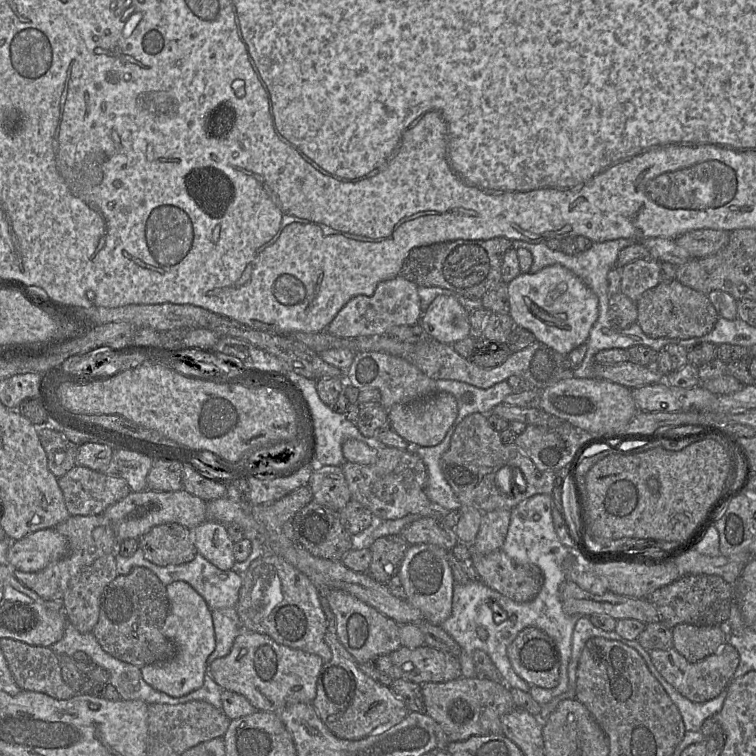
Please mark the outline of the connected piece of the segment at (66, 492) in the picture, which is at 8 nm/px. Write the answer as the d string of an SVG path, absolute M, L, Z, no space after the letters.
M77 465L58 478L58 484L71 516L102 514L131 492L124 479Z

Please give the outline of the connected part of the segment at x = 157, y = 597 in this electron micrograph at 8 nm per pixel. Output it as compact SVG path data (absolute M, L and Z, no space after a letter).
M136 567L128 575L118 575L103 591L97 624L92 630L101 647L111 656L139 668L171 660L177 654L175 644L164 636L162 627L168 614L166 586L149 569Z

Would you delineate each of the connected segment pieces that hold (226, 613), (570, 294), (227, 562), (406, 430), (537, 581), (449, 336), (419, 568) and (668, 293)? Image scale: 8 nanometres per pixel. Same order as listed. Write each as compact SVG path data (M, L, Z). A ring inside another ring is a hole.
M236 607L213 610L211 614L216 644L214 651L207 658L207 666L229 654L235 638L243 629Z
M553 264L540 271L520 273L508 283L509 315L515 326L531 331L536 340L567 355L584 344L599 315L596 294L572 271Z
M204 521L190 529L190 539L206 560L220 570L231 570L236 560L234 542L230 539L226 525L215 521Z
M439 392L429 398L407 404L396 404L387 411L388 422L395 432L410 446L432 447L439 444L454 423L458 413L456 398L447 392Z
M503 550L487 554L473 552L470 562L475 568L479 581L514 602L531 601L542 586L540 569L532 563L515 563Z
M453 296L434 298L419 323L429 337L449 345L472 335L468 311Z
M433 544L409 545L397 575L406 593L406 601L417 608L424 619L440 626L452 612L454 578L447 560L448 550Z
M677 279L661 281L644 291L636 301L637 321L643 332L653 338L702 337L714 328L718 313L706 294L685 286Z

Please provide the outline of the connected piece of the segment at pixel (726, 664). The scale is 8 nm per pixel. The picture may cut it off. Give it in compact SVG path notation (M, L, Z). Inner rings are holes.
M726 643L718 652L695 663L687 661L674 647L669 650L655 649L649 652L652 663L662 677L681 695L697 703L712 700L727 689L740 663L737 649L729 643Z

